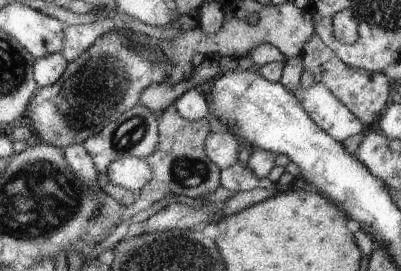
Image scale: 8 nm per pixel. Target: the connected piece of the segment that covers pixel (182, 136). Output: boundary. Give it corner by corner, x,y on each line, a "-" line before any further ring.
172,104
161,113
159,125
159,147
145,158
153,170
153,177
144,186
141,194
152,203
168,194
196,200
199,196
211,193
220,187
221,168
208,158
205,151
205,138
208,138
209,133
212,132
208,118
204,117
194,122
185,121

